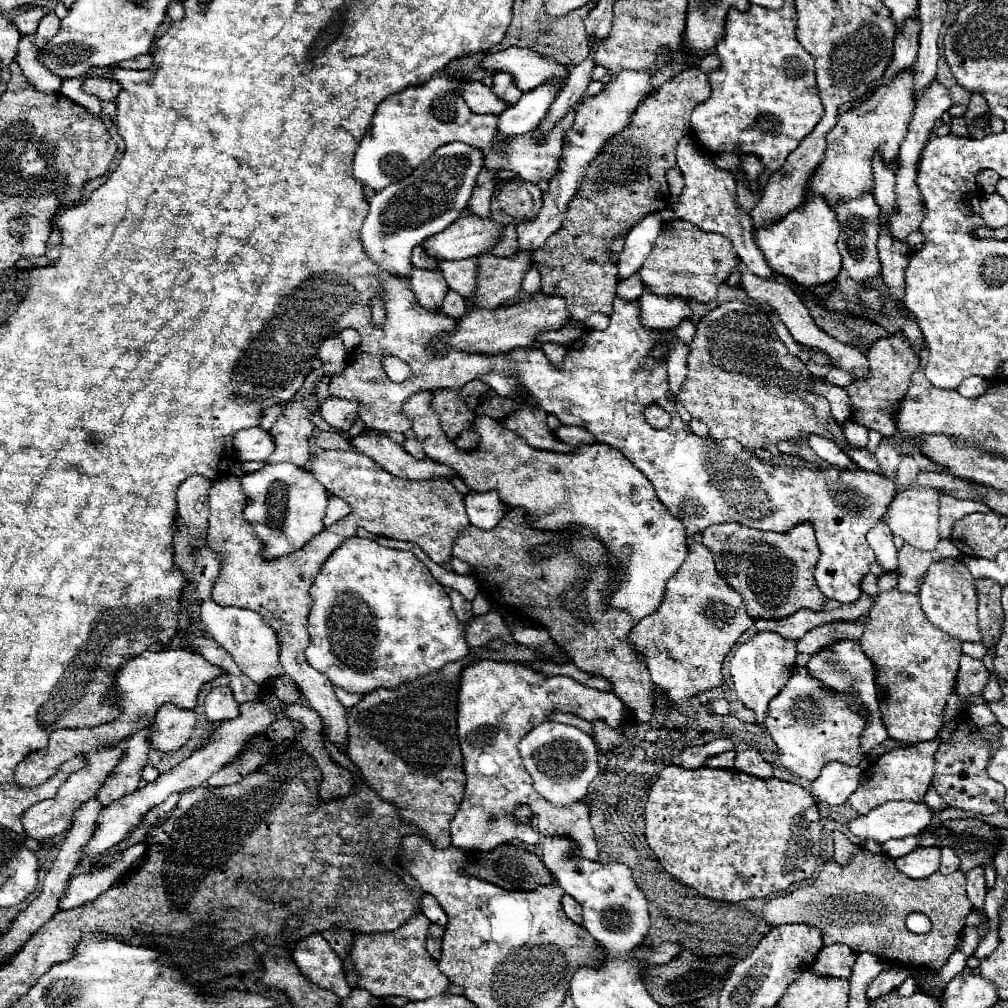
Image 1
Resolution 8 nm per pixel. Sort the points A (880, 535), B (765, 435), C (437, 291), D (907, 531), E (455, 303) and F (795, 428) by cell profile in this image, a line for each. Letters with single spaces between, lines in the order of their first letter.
A
B F
C
D
E

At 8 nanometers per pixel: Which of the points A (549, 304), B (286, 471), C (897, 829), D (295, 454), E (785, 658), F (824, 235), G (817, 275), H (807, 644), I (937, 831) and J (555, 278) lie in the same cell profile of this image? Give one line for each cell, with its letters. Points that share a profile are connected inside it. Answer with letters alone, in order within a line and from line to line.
A
B
C
D
E
F G
H
I
J

